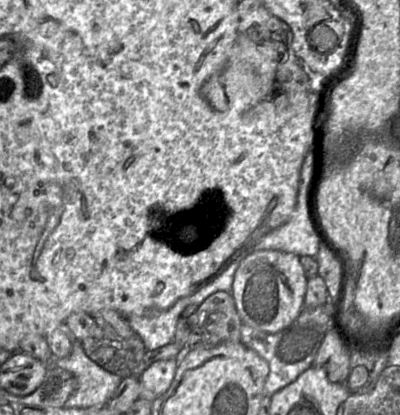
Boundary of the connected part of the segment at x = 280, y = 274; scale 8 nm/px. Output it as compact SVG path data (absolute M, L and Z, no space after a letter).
M258 250L246 255L234 276L231 294L243 323L274 334L289 327L304 307L308 278L300 256L276 250Z

